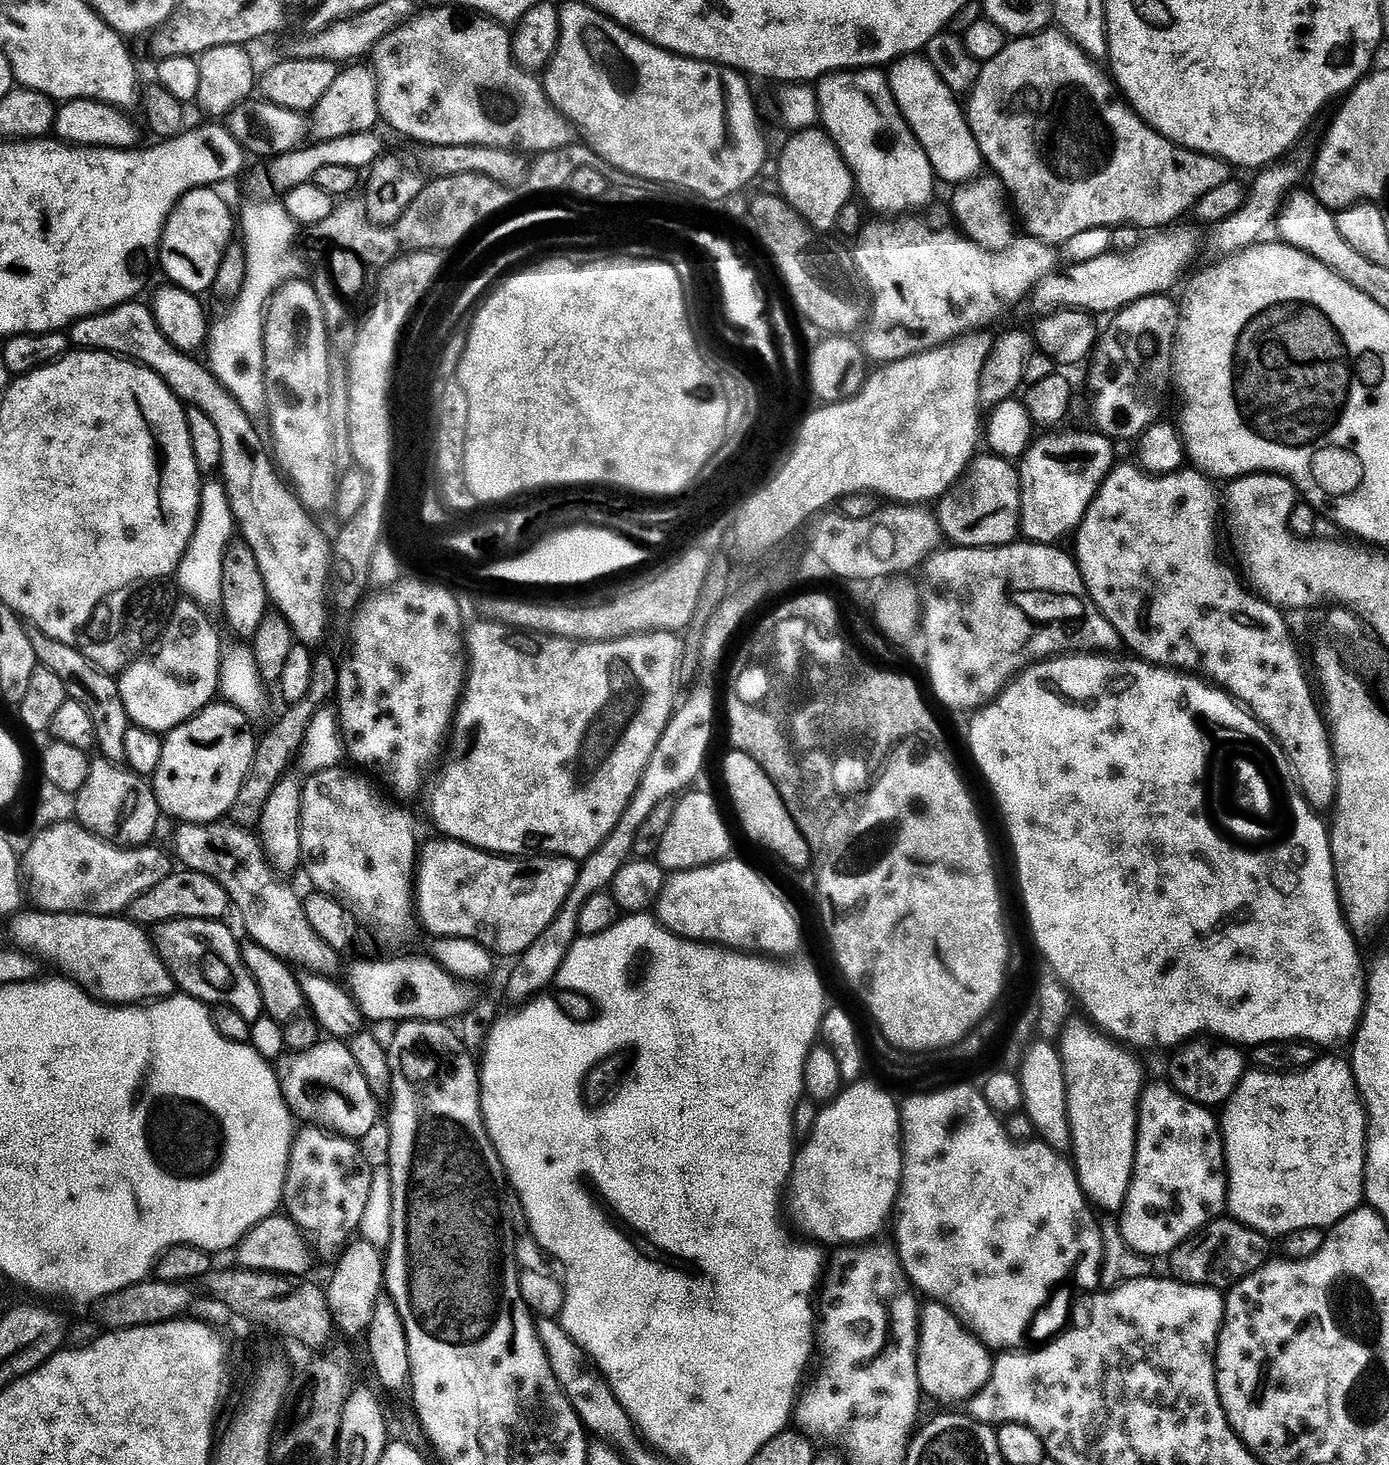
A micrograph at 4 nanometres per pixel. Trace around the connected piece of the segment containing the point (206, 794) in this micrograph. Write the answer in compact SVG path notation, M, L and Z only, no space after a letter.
M213 702L163 737L162 762L158 762L154 791L165 817L173 816L176 822L186 824L209 824L231 813L252 770L258 743L248 719L233 704Z

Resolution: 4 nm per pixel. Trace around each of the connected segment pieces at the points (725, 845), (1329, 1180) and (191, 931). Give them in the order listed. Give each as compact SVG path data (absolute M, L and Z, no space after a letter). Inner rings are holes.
M692 790L681 799L680 805L671 809L663 825L658 863L669 873L686 872L689 868L706 868L709 864L719 864L729 855L732 840L728 828L720 817L720 808L712 796Z
M1336 1056L1317 1059L1316 1063L1305 1068L1303 1072L1265 1072L1263 1070L1245 1071L1236 1093L1223 1105L1222 1135L1224 1137L1224 1159L1228 1174L1228 1207L1231 1219L1239 1220L1255 1232L1263 1232L1269 1238L1283 1238L1294 1230L1323 1228L1331 1230L1342 1218L1346 1218L1361 1207L1366 1200L1366 1145L1368 1143L1368 1117L1356 1088L1356 1079L1352 1073L1351 1063L1347 1059L1339 1060Z
M170 920L159 925L158 947L160 956L171 970L177 989L185 996L192 996L203 1004L233 1008L244 1020L255 1022L265 1015L264 1003L258 982L252 976L242 954L241 941L236 940L227 923L218 920Z

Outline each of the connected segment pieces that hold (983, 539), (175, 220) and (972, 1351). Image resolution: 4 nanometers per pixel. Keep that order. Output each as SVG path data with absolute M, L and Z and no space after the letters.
M977 455L955 488L938 501L940 528L957 548L1003 548L1021 535L1019 471L1007 459L985 455Z
M211 187L207 188L195 188L194 191L186 193L186 195L176 203L176 209L173 210L171 216L167 217L166 223L164 225L164 235L160 238L160 246L158 249L158 264L164 267L164 272L169 276L171 283L177 288L184 288L188 292L194 292L197 294L204 294L207 288L211 289L216 283L218 278L218 266L222 266L222 258L226 254L229 244L233 243L234 236L232 236L232 224L234 228L234 216L232 220L232 212L228 209L228 204L219 196L219 191L213 190Z
M928 1302L923 1305L920 1313L920 1348L916 1351L916 1361L920 1387L925 1397L967 1402L988 1384L988 1379L992 1377L994 1356L980 1339L972 1335L968 1325L955 1312L951 1312L945 1304Z

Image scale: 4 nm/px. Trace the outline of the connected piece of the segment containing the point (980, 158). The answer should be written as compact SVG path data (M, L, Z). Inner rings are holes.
M920 54L901 56L887 69L888 85L918 142L926 150L937 181L961 186L974 181L985 167L984 155L968 124L957 93L944 83L931 62Z

